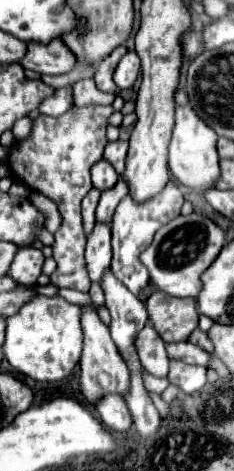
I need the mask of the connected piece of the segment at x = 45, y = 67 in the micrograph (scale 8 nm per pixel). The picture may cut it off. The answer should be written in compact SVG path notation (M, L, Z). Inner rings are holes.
M54 39L48 45L28 43L28 53L20 61L24 69L40 75L64 75L76 67L76 55L66 47L62 39Z

